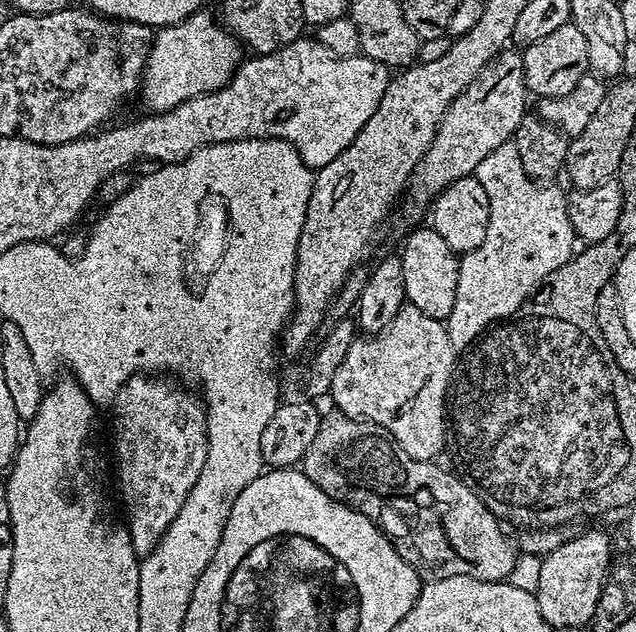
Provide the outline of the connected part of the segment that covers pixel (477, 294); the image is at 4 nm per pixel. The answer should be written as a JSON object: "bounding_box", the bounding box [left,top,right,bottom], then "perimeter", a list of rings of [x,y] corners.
{"bounding_box":[445,142,576,350],"perimeter":[[[513,142],[496,146],[474,172],[474,177],[488,194],[488,234],[476,250],[465,253],[458,262],[458,285],[452,314],[445,321],[446,333],[456,350],[469,349],[474,341],[495,322],[501,322],[517,313],[553,272],[560,270],[576,251],[574,227],[568,218],[567,193],[554,188],[553,183],[533,180],[524,174],[520,154]]]}

